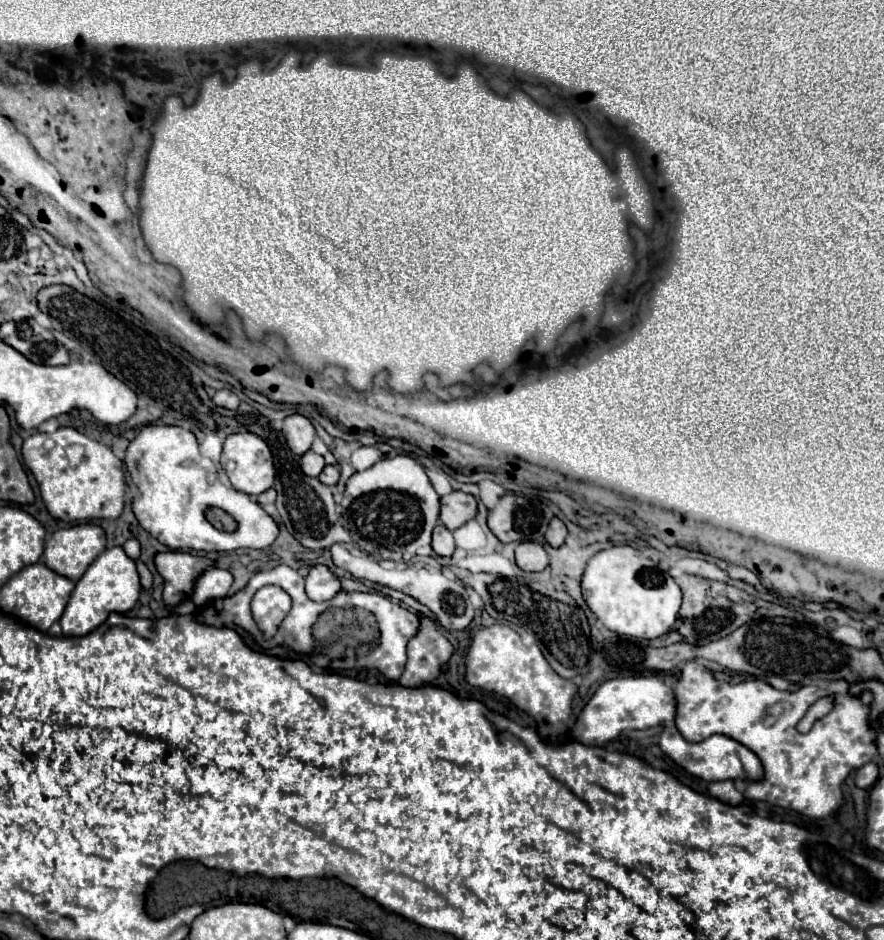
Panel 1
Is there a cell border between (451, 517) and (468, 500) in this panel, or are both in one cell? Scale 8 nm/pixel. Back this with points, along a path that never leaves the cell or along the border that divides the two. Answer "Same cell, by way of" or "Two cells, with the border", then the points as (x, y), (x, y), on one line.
Same cell, by way of (467, 512)

